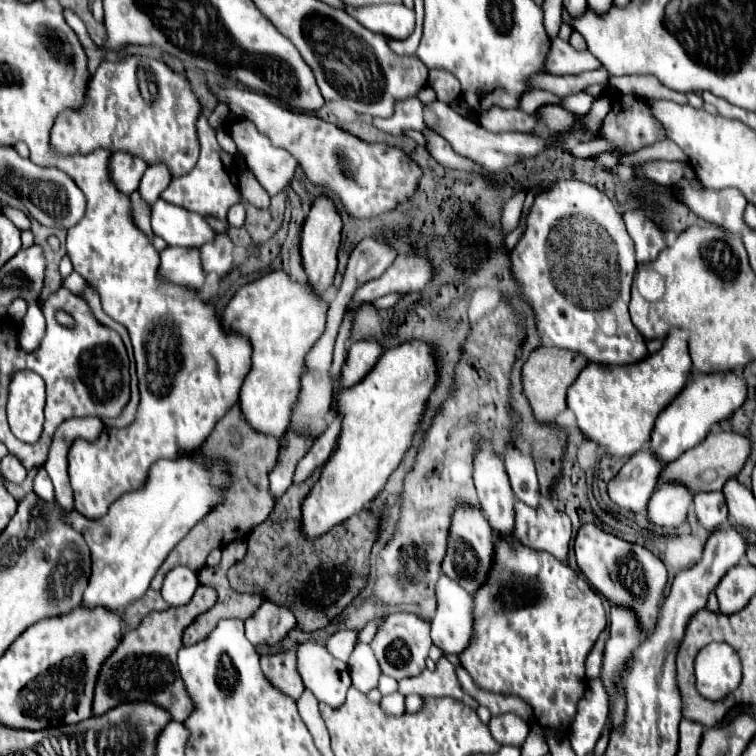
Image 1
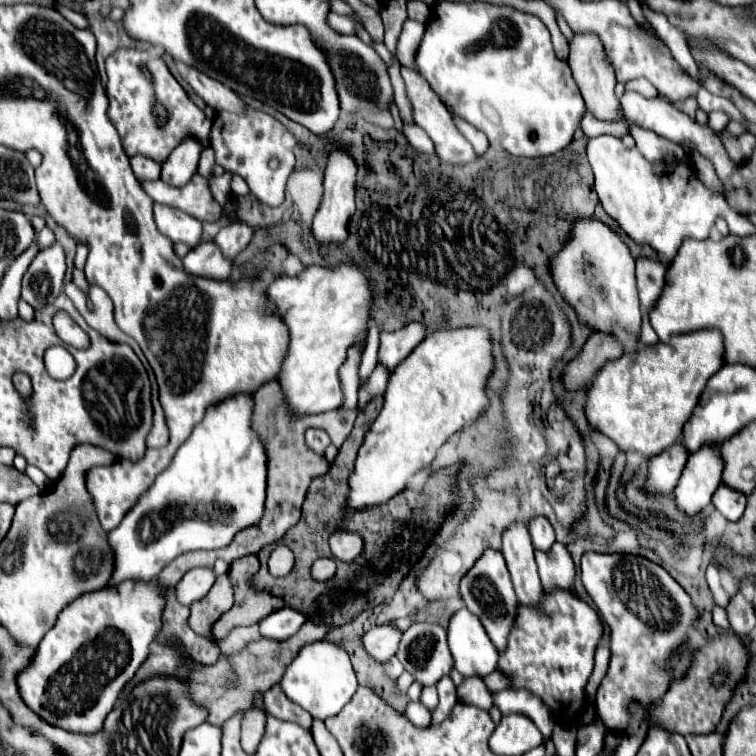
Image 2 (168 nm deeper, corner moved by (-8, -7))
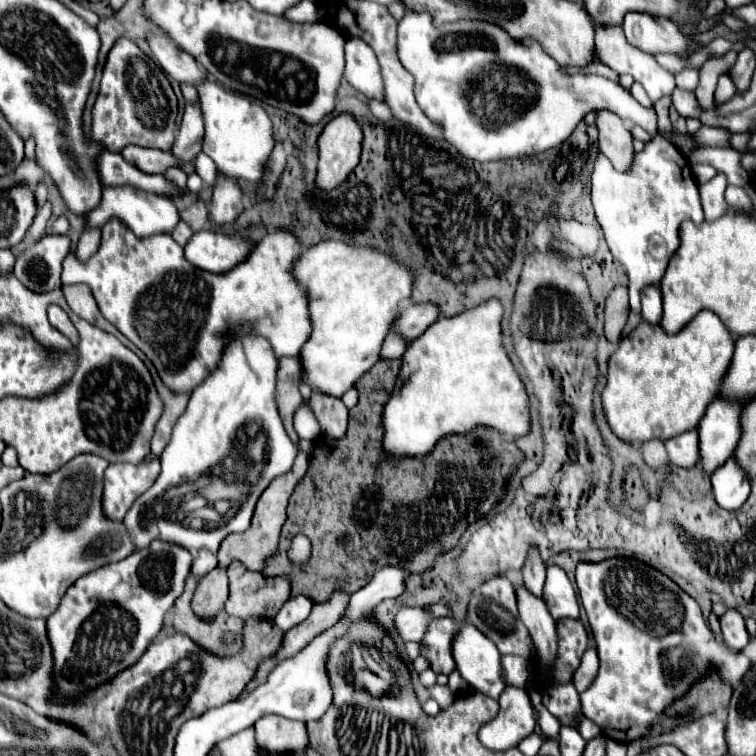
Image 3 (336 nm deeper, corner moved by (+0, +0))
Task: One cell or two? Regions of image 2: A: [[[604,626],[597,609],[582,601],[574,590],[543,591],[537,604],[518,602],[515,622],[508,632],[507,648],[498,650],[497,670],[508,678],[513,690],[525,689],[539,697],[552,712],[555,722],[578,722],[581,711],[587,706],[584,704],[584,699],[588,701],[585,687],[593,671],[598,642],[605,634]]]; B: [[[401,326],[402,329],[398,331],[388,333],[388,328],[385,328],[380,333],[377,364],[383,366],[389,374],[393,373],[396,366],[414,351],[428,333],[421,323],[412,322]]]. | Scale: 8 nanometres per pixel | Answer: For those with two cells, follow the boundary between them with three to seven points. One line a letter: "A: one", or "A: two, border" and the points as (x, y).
A: one
B: one

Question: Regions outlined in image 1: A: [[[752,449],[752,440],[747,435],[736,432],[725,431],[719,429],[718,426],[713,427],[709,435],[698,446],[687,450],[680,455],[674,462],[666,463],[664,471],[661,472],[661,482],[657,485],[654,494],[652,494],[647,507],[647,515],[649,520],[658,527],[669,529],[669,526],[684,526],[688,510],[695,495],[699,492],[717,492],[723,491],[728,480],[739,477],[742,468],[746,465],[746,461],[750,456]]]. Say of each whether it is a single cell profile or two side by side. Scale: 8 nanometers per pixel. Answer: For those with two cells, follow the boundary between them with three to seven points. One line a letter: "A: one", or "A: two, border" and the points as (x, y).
A: two, border (661, 481), (669, 479), (680, 480), (695, 494)

